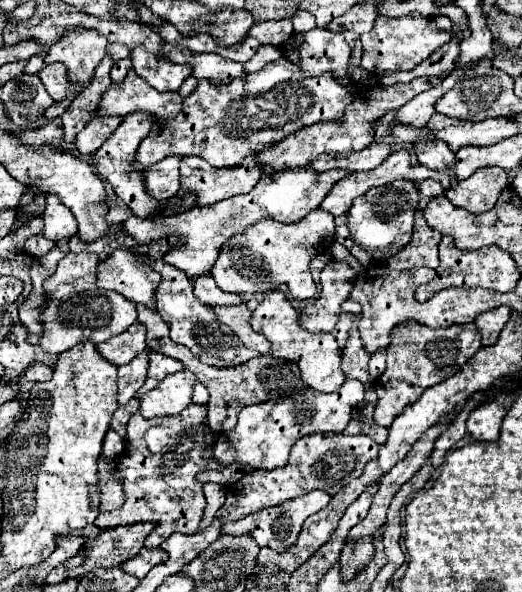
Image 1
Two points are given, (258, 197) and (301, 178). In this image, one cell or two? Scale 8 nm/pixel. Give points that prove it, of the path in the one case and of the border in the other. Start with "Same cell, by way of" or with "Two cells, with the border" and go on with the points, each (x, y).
Same cell, by way of (279, 196)

